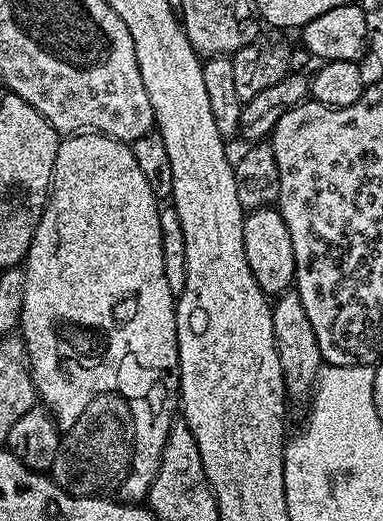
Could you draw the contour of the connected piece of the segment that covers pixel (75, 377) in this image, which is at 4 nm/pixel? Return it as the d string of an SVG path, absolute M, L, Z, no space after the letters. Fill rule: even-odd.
M74 133L62 138L57 145L57 156L53 166L53 181L49 189L49 200L45 202L45 212L41 215L39 225L35 229L35 237L25 255L23 281L23 313L19 324L19 334L25 343L29 358L29 371L33 374L33 384L37 386L40 402L44 404L58 428L66 429L74 425L82 416L83 409L92 399L100 394L116 392L129 402L133 415L134 441L133 462L129 466L129 476L121 482L119 495L125 501L141 501L148 496L151 481L155 481L155 473L159 469L159 461L163 455L163 445L167 433L175 422L175 412L179 407L179 353L177 352L177 301L171 293L171 285L167 285L167 277L163 269L163 233L159 225L162 208L151 193L151 185L147 185L147 177L133 156L130 144L121 143L109 135L100 133Z

